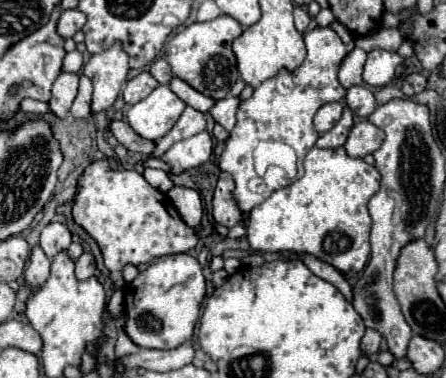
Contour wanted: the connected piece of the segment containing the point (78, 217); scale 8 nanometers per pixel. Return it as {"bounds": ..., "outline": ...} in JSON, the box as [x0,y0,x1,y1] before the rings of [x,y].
{"bounds":[71,159,197,291],"outline":[[[109,159],[89,163],[79,175],[71,213],[73,221],[97,241],[109,277],[119,291],[125,289],[121,275],[125,265],[143,265],[165,255],[185,253],[197,245],[195,231],[183,223],[163,191],[151,187],[137,171],[113,169]]]}

